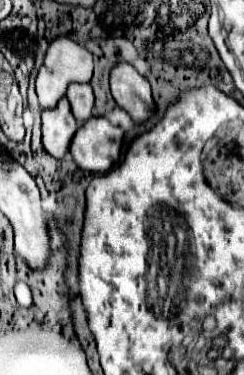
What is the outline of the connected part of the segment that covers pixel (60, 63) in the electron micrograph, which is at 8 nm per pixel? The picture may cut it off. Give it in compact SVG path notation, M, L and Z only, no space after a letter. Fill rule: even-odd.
M57 36L49 44L45 60L43 60L43 64L37 72L37 78L35 78L35 90L37 90L41 108L53 108L57 104L57 100L61 96L65 96L65 90L71 82L89 82L91 76L93 76L93 56L91 56L91 52L85 46L77 44L75 40L71 40L67 36Z

